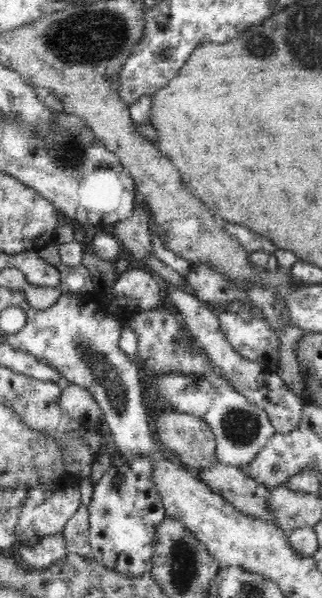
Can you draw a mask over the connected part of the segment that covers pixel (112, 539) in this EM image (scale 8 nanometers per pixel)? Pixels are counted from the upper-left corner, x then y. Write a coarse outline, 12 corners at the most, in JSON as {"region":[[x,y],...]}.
{"region":[[114,449],[88,506],[94,561],[132,579],[154,566],[166,515],[153,453]]}

